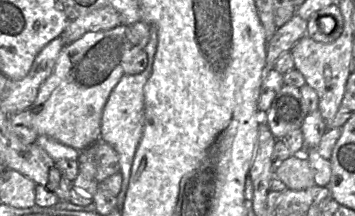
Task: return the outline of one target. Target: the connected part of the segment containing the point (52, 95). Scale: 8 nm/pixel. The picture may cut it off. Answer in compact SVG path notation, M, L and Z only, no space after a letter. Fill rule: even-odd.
M139 21L110 30L89 32L65 45L52 73L40 86L31 106L32 124L37 134L49 136L78 151L100 140L103 108L110 93L125 74L125 64L148 44L151 28L147 22Z

